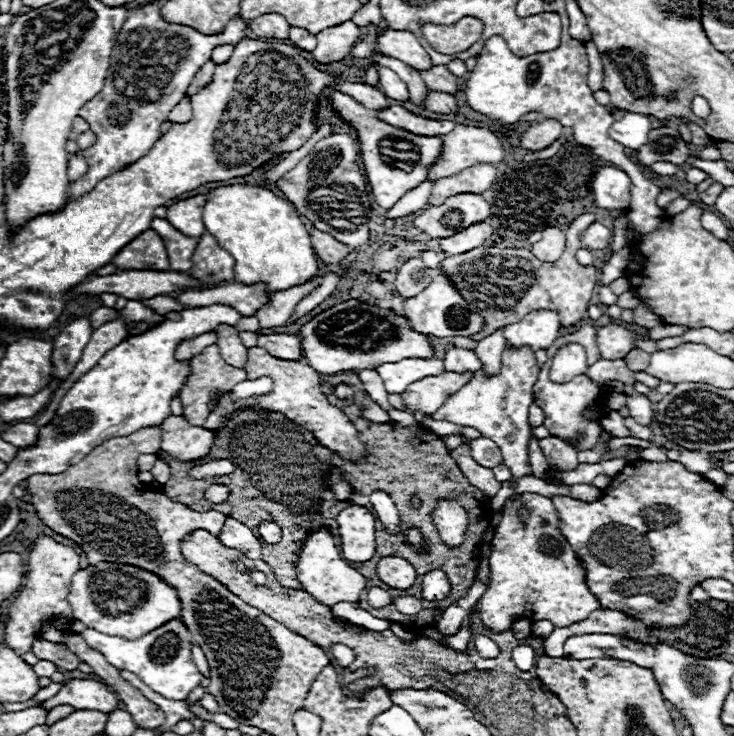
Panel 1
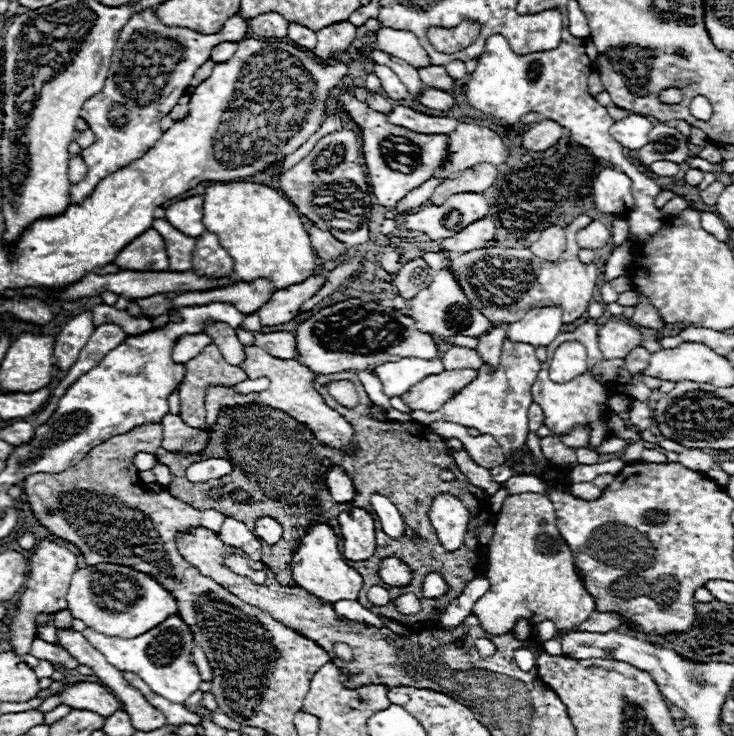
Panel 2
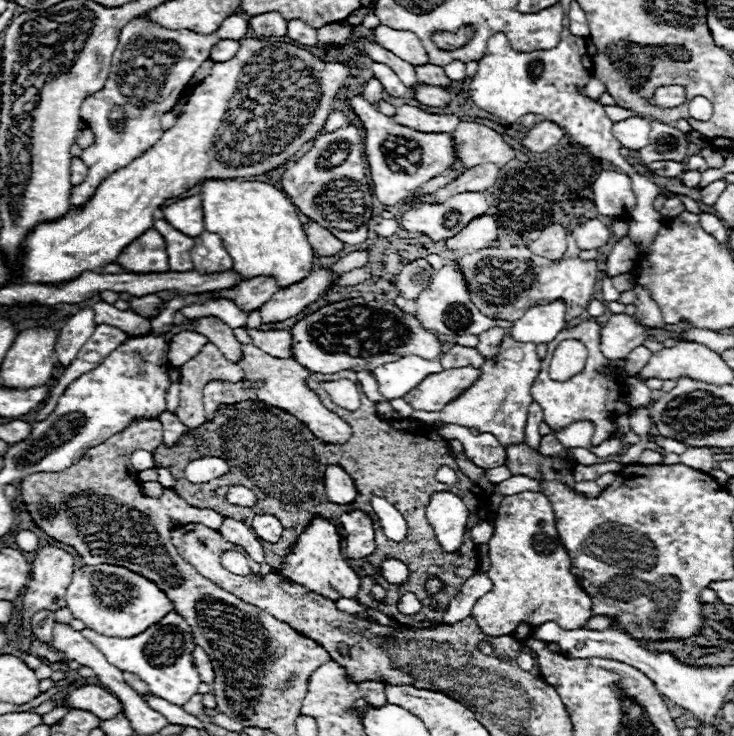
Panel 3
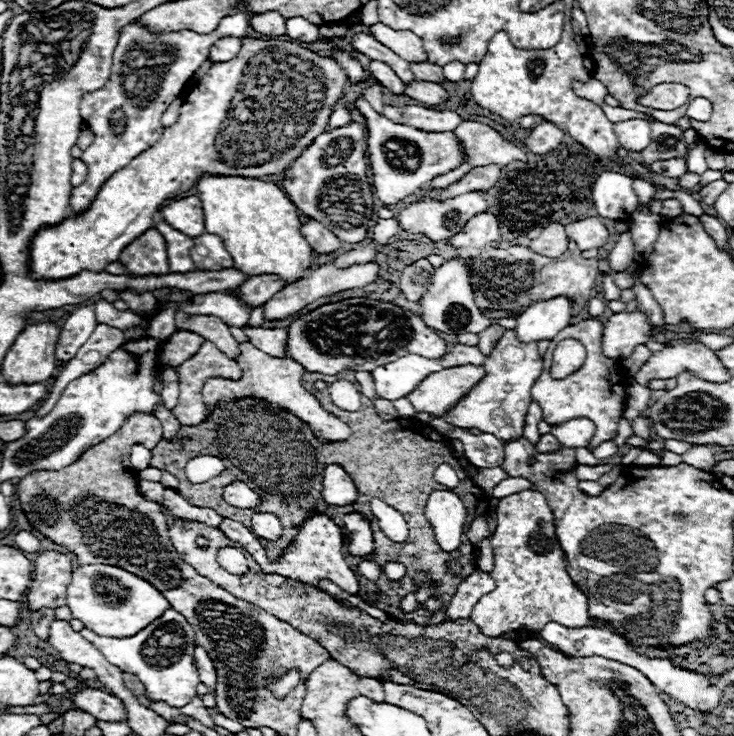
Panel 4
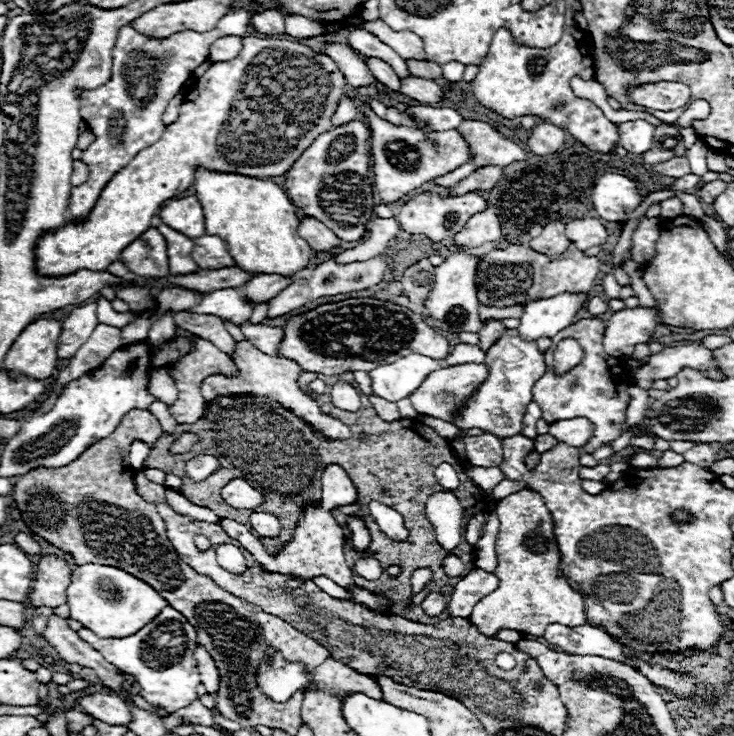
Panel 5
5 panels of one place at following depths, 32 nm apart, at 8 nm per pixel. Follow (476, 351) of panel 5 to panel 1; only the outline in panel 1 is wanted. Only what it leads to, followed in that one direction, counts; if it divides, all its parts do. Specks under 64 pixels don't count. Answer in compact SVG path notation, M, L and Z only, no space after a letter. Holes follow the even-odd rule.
M452 348L446 352L444 356L444 368L452 370L452 372L464 372L464 370L472 370L476 372L478 368L482 368L480 358L476 356L474 350L464 350L464 348Z

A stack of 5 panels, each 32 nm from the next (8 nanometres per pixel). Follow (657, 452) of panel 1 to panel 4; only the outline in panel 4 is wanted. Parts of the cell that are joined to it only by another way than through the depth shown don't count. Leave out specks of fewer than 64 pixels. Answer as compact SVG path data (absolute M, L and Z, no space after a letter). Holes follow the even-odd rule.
M642 450L640 456L634 460L636 466L658 466L660 464L660 456L652 454L650 450Z

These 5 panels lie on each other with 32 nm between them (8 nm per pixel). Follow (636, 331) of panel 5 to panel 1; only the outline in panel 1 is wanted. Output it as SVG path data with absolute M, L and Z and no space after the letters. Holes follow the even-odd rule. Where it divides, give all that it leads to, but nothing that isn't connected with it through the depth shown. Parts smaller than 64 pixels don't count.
M606 324L598 328L596 342L604 360L616 360L624 358L634 348L634 342L638 338L640 336L624 324Z

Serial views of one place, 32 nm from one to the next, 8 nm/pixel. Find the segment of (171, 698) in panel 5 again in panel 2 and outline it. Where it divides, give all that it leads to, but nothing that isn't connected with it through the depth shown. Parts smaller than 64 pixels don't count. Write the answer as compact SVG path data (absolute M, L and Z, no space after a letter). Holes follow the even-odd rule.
M178 614L168 616L162 624L150 628L148 632L136 638L116 638L116 636L112 638L94 632L90 628L82 630L82 636L86 636L86 640L90 640L90 644L94 644L94 648L98 648L110 664L114 664L122 672L138 674L154 694L170 702L184 704L190 698L190 694L198 690L202 682L198 668L192 662L192 648L194 648L192 632Z

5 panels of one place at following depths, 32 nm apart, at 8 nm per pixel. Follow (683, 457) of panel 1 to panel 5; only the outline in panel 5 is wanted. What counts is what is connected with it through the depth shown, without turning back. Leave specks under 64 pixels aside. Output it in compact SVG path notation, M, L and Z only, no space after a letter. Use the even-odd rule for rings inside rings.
M698 444L692 450L684 452L684 460L692 462L692 464L698 464L702 468L710 468L716 460L716 450L712 448L712 444Z

